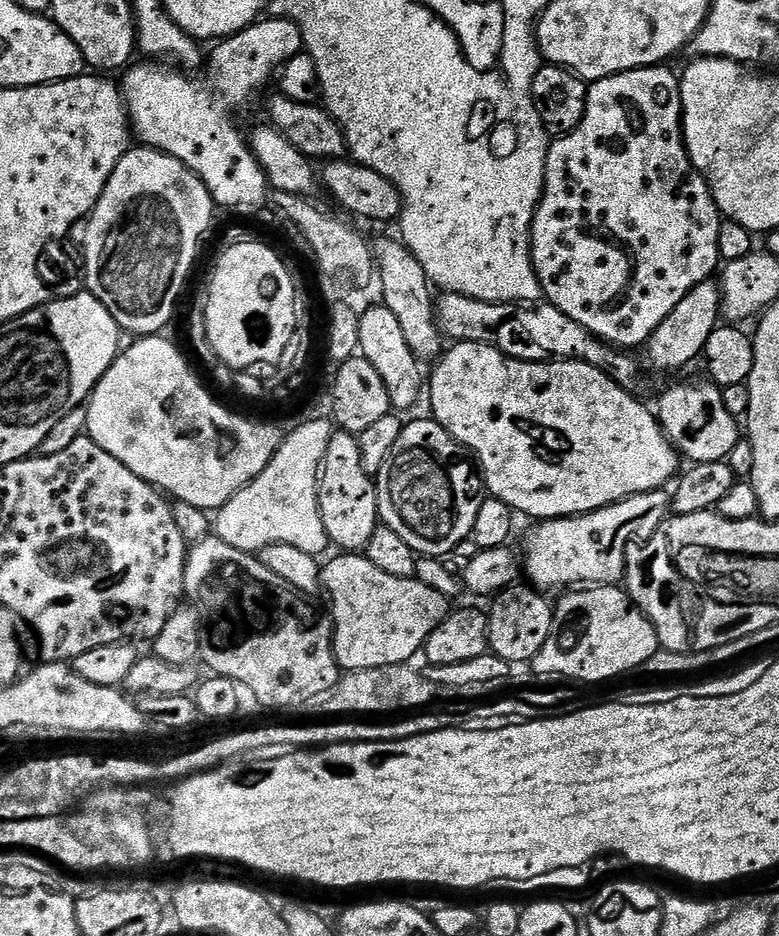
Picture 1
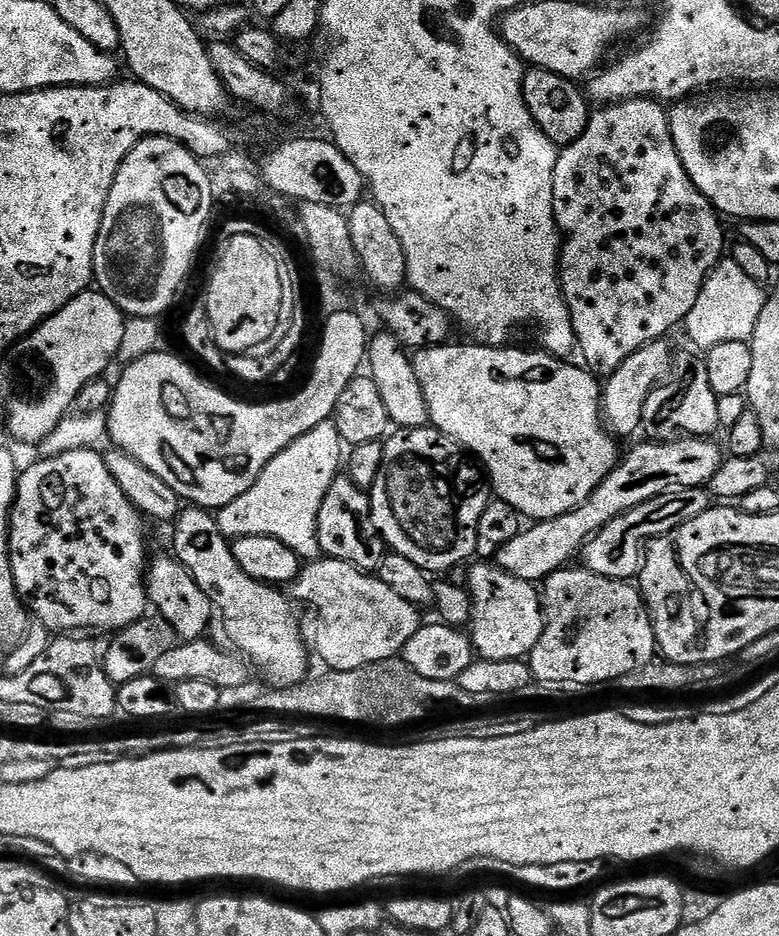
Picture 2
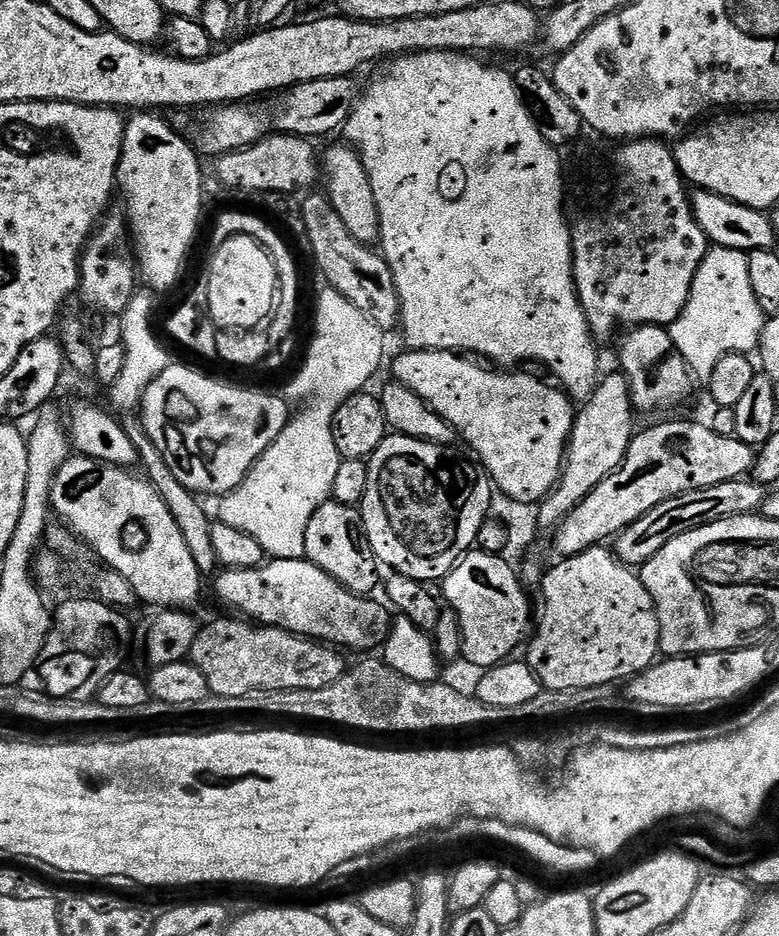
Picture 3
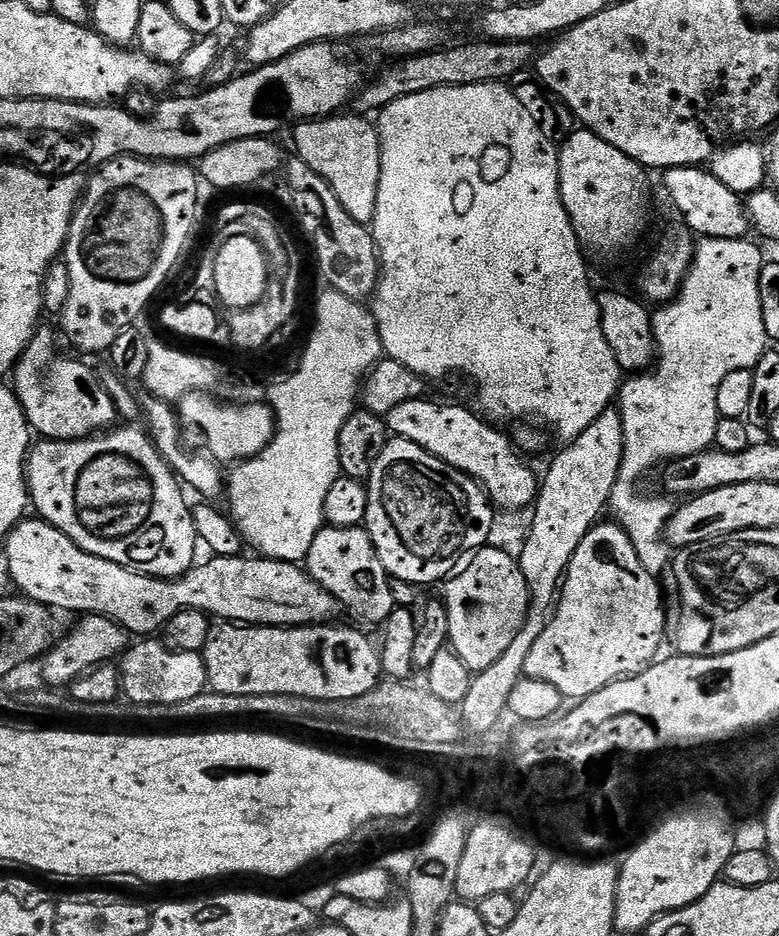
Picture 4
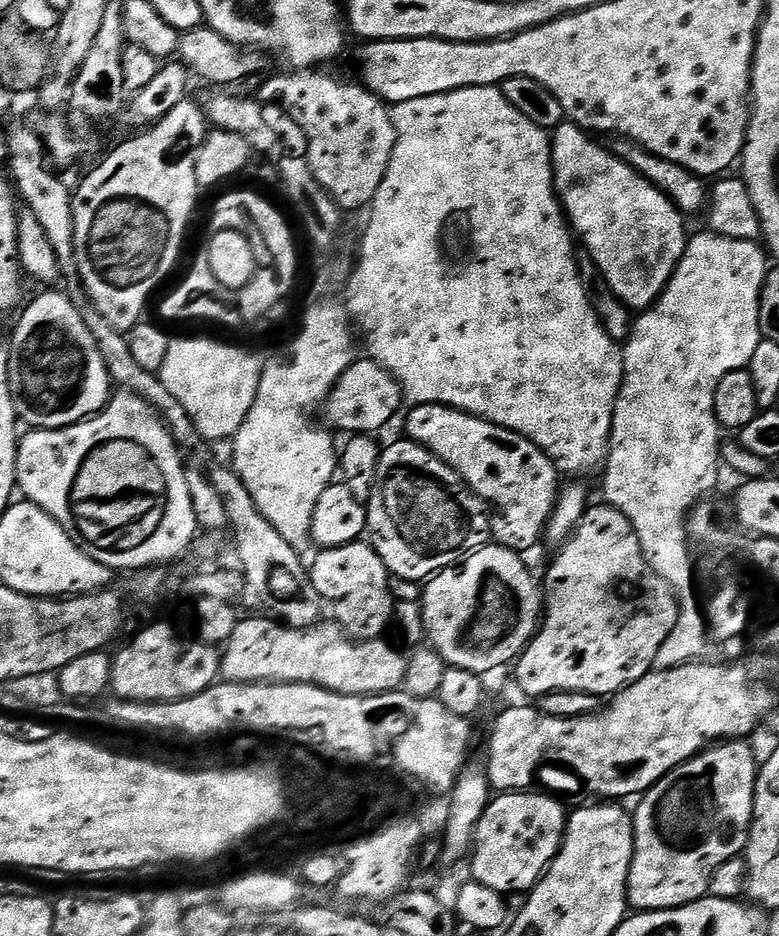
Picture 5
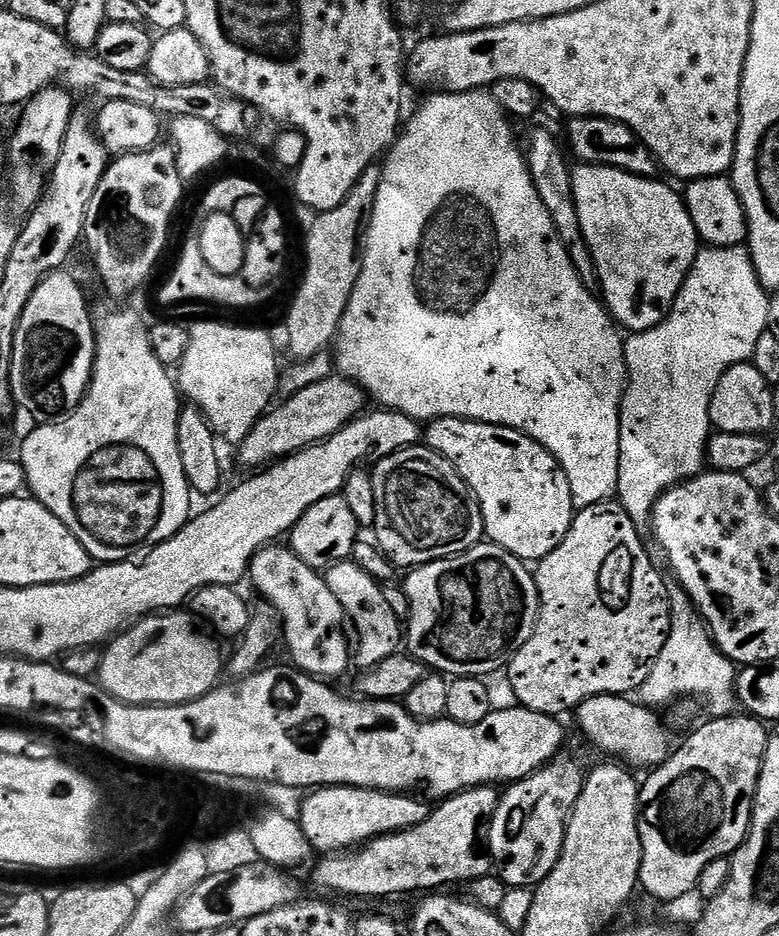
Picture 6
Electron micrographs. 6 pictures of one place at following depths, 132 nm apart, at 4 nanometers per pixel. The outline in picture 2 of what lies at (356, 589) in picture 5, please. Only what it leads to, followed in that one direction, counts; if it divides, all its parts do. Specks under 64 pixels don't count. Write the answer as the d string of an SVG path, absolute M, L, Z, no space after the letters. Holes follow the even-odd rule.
M347 474L337 475L336 481L326 490L322 506L318 510L316 537L320 551L327 559L341 560L352 564L361 572L375 573L386 554L386 541L378 534L372 521L372 502L369 493L354 486Z

